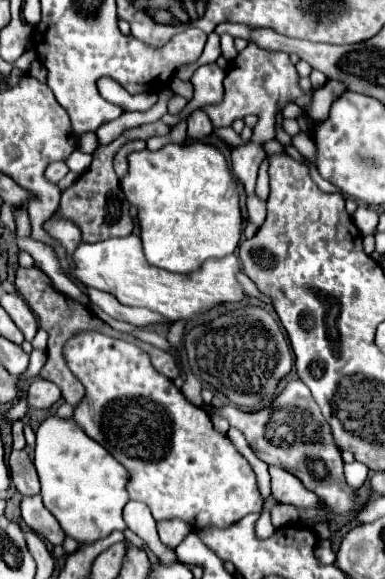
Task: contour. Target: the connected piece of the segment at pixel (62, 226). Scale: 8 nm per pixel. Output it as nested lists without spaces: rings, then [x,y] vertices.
[[[54,213],[46,223],[44,223],[44,231],[56,239],[60,243],[60,247],[66,251],[68,259],[72,257],[72,253],[76,251],[76,247],[82,243],[82,233],[76,227],[76,223],[72,223],[70,219],[62,219],[62,215]]]

